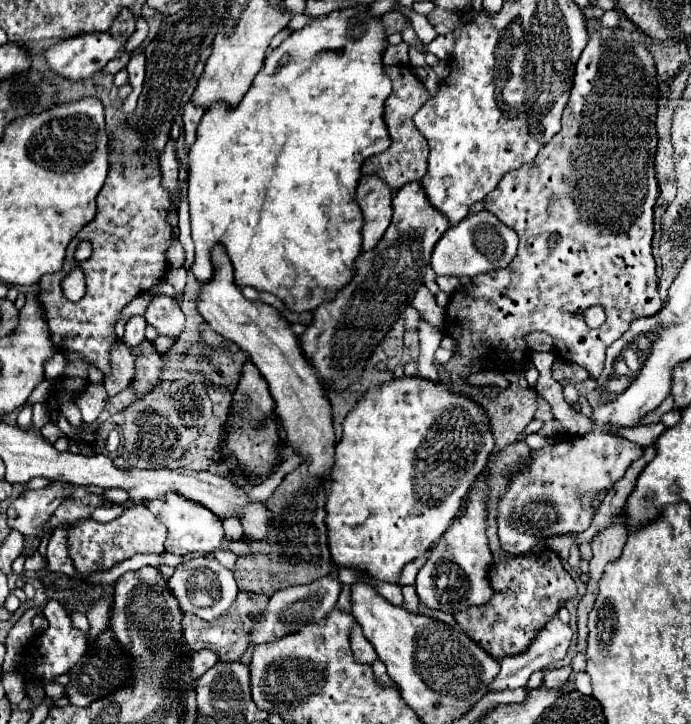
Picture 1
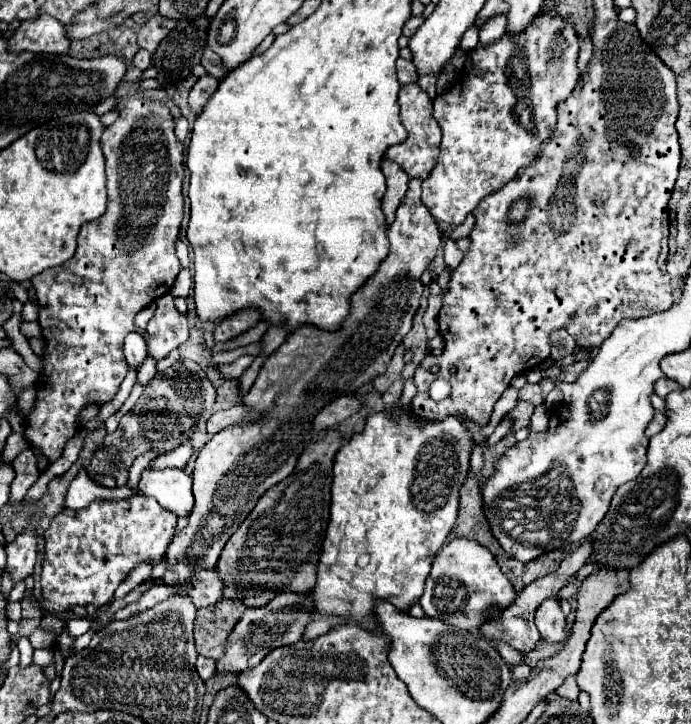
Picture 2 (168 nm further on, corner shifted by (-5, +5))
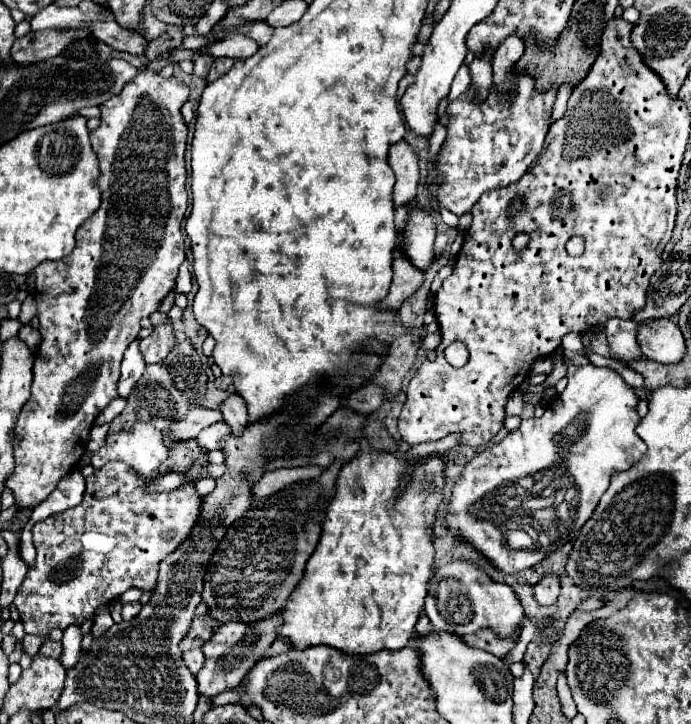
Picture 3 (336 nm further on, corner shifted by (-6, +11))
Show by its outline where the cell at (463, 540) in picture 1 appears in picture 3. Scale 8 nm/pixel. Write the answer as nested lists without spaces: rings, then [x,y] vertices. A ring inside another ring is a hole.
[[[464,560],[450,562],[434,570],[424,604],[424,614],[430,618],[434,632],[450,632],[454,636],[466,636],[490,628],[504,640],[516,638],[516,632],[522,628],[524,618],[522,604],[508,584],[498,584],[490,580],[484,574],[484,570]]]

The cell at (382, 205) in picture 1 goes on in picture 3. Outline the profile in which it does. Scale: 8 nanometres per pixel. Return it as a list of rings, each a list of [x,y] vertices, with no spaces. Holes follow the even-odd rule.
[[[400,140],[398,144],[390,146],[388,162],[396,174],[394,204],[404,206],[406,202],[412,202],[418,192],[418,184],[420,184],[418,154],[410,148],[410,144],[406,144],[406,140]]]

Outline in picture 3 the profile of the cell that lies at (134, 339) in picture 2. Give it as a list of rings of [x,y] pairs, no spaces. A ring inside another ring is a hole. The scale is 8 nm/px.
[[[134,340],[128,346],[128,350],[124,354],[124,360],[122,360],[122,376],[118,380],[118,396],[120,398],[128,398],[130,396],[134,384],[138,382],[138,378],[144,374],[144,368],[146,368],[144,358],[138,352],[138,342],[140,340]]]

